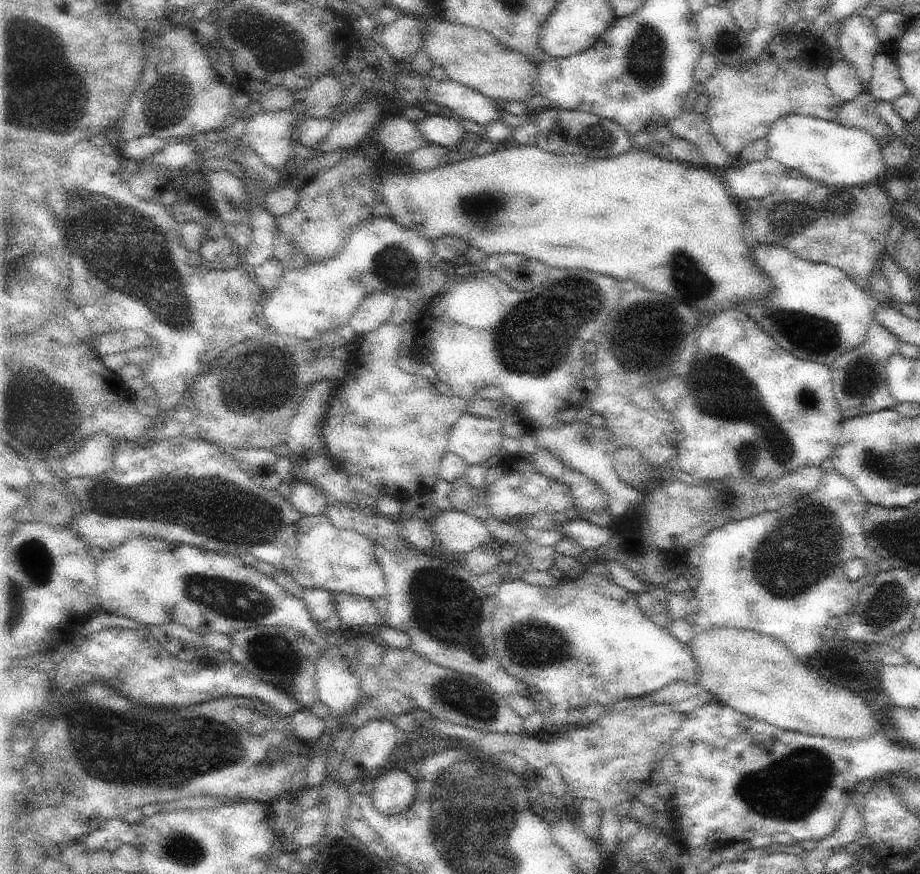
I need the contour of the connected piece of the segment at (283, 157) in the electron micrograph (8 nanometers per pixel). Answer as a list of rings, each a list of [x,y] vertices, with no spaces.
[[[290,110],[256,114],[240,138],[244,146],[252,146],[256,154],[274,170],[282,170],[294,152],[293,135],[303,116]]]

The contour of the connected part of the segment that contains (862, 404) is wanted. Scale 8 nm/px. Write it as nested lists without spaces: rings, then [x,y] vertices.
[[[879,323],[872,324],[867,338],[856,349],[846,352],[832,364],[833,396],[844,421],[884,409],[894,409],[897,401],[892,396],[886,378],[886,364],[892,354],[900,354],[900,341]]]

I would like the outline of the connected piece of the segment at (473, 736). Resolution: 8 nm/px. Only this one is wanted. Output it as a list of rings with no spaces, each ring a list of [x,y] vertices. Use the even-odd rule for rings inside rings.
[[[623,699],[621,702],[616,702],[612,707],[605,708],[603,716],[596,722],[592,722],[590,726],[582,728],[566,724],[562,731],[555,734],[554,740],[540,742],[540,740],[536,740],[534,736],[528,733],[518,735],[509,733],[504,735],[464,727],[460,724],[435,718],[432,714],[418,708],[414,708],[410,713],[415,716],[416,727],[422,726],[426,730],[430,730],[430,732],[434,730],[436,734],[440,734],[445,739],[454,738],[459,742],[466,742],[472,749],[476,749],[486,755],[490,754],[495,757],[503,753],[519,755],[528,763],[530,770],[534,770],[537,773],[542,773],[550,763],[556,766],[562,779],[567,784],[571,796],[570,801],[579,803],[584,799],[593,799],[600,804],[603,811],[600,840],[606,846],[606,850],[612,854],[613,858],[615,855],[624,852],[620,849],[620,842],[618,842],[622,818],[616,814],[616,808],[625,801],[631,802],[634,798],[637,798],[641,789],[647,783],[655,781],[655,776],[660,771],[661,761],[669,753],[670,740],[676,733],[676,730],[679,730],[680,724],[682,724],[685,718],[684,714],[664,704],[653,703],[636,707],[632,705],[630,699]]]

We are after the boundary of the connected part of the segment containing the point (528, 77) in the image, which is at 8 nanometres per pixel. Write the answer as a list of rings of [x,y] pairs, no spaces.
[[[441,16],[423,20],[425,23],[424,34],[422,34],[422,50],[428,54],[428,58],[442,66],[450,80],[458,82],[467,88],[472,88],[484,96],[490,96],[494,102],[502,99],[506,101],[521,101],[525,103],[528,99],[537,94],[536,86],[541,70],[541,64],[525,57],[523,53],[517,53],[513,49],[503,46],[486,30],[473,28],[464,24],[455,24],[446,21]]]

